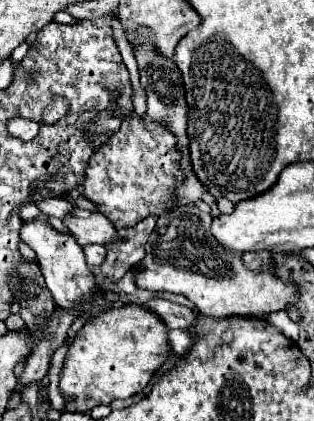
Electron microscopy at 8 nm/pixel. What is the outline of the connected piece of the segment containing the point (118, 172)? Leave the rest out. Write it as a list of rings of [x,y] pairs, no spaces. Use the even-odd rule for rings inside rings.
[[[134,113],[126,119],[126,123],[122,123],[120,131],[116,131],[106,145],[98,147],[98,151],[90,157],[82,197],[92,201],[116,229],[134,227],[150,215],[160,217],[174,209],[178,183],[186,177],[178,167],[180,157],[178,139],[174,139],[174,133],[166,127],[166,123],[154,123],[148,115],[138,117]]]

